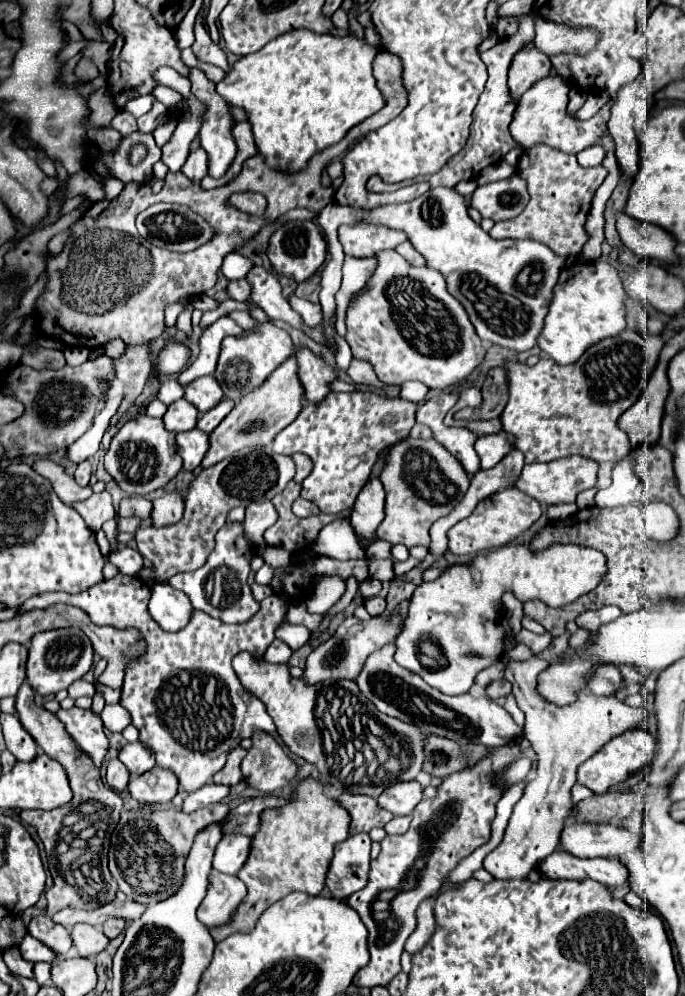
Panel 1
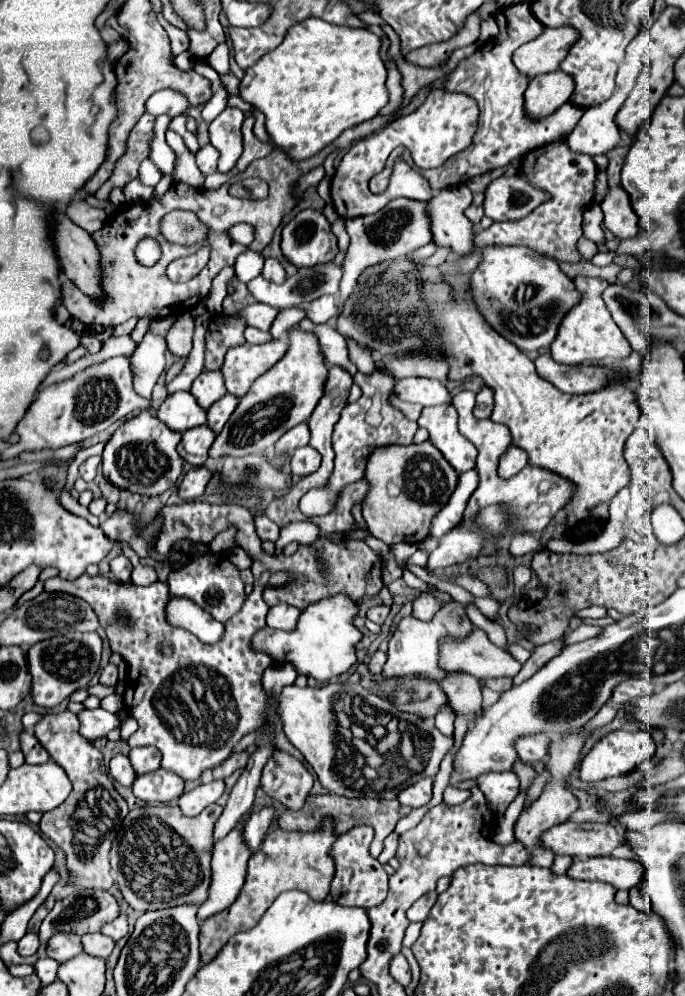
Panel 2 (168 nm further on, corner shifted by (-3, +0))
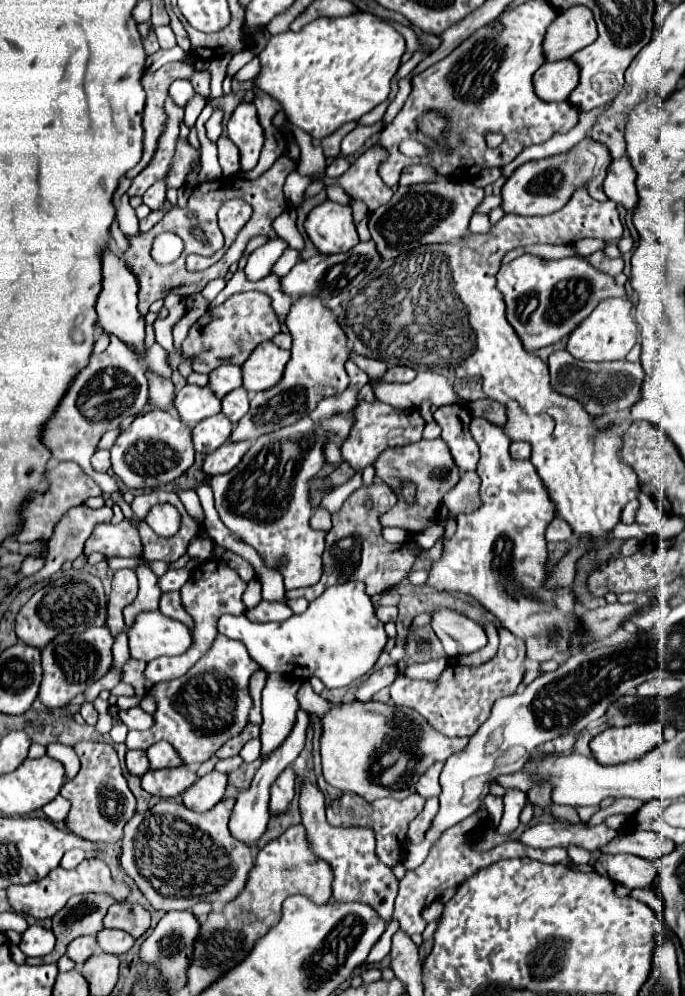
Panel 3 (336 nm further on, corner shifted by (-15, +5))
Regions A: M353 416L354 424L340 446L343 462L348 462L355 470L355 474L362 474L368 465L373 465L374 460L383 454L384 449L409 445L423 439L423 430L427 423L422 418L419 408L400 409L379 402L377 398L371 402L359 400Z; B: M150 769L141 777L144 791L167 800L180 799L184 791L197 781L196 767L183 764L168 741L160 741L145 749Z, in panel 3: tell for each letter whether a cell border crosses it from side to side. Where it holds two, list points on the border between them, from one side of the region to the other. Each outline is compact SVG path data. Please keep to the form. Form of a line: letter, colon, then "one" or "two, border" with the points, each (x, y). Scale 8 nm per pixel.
A: one
B: two, border (182, 764), (163, 768), (150, 768)

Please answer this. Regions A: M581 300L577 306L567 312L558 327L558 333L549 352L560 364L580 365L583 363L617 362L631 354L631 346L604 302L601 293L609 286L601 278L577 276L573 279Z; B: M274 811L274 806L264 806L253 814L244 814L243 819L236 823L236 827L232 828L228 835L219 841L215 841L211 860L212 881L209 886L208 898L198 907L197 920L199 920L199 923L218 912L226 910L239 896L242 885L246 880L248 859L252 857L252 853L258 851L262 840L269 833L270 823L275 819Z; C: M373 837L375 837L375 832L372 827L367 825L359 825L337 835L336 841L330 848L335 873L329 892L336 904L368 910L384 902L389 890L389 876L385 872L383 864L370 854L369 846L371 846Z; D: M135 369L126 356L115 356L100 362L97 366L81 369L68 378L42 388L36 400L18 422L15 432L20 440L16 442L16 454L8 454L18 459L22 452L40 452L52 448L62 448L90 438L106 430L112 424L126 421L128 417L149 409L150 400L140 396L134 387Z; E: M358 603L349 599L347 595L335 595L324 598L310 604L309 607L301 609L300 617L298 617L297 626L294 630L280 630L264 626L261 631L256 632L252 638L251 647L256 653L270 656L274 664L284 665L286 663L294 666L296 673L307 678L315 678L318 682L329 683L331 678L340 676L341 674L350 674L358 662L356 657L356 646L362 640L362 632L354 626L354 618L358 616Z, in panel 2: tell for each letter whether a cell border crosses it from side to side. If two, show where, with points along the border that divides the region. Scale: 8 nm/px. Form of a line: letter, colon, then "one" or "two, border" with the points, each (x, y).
A: one
B: two, border (251, 814), (243, 823), (241, 830), (245, 844), (253, 852)
C: one
D: one
E: one

